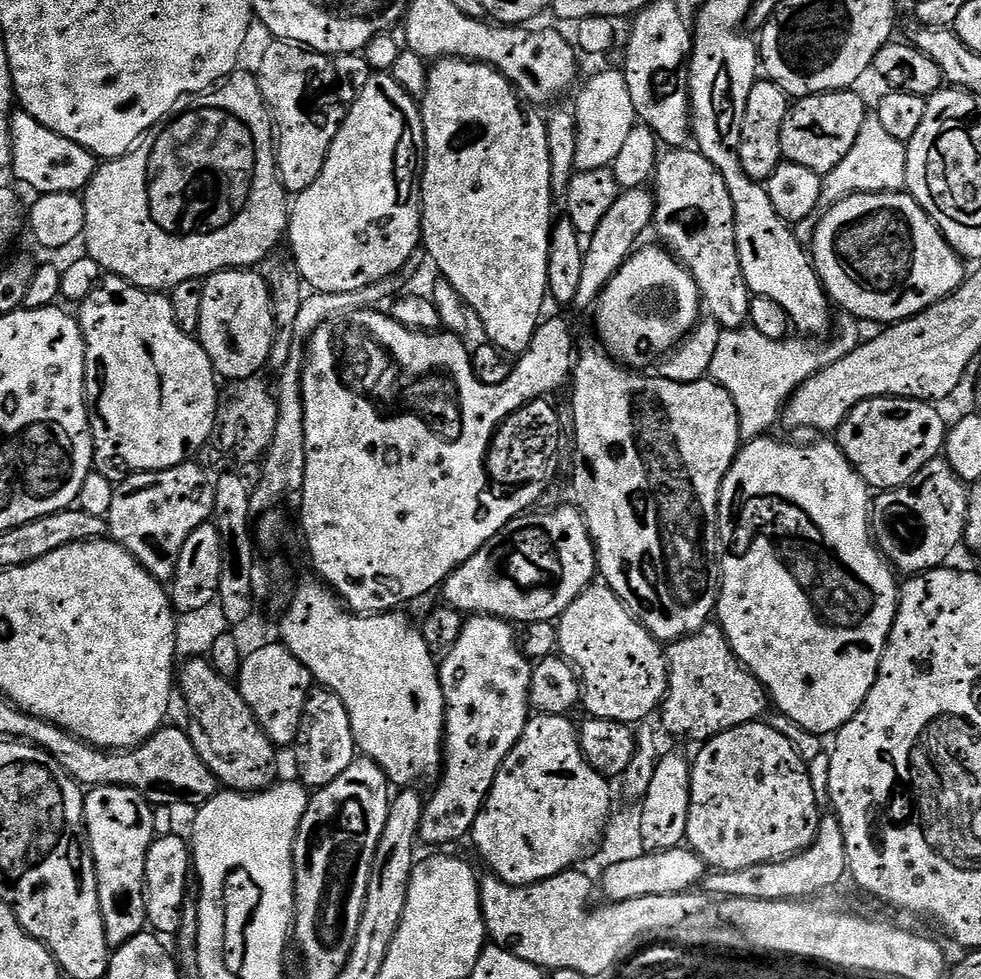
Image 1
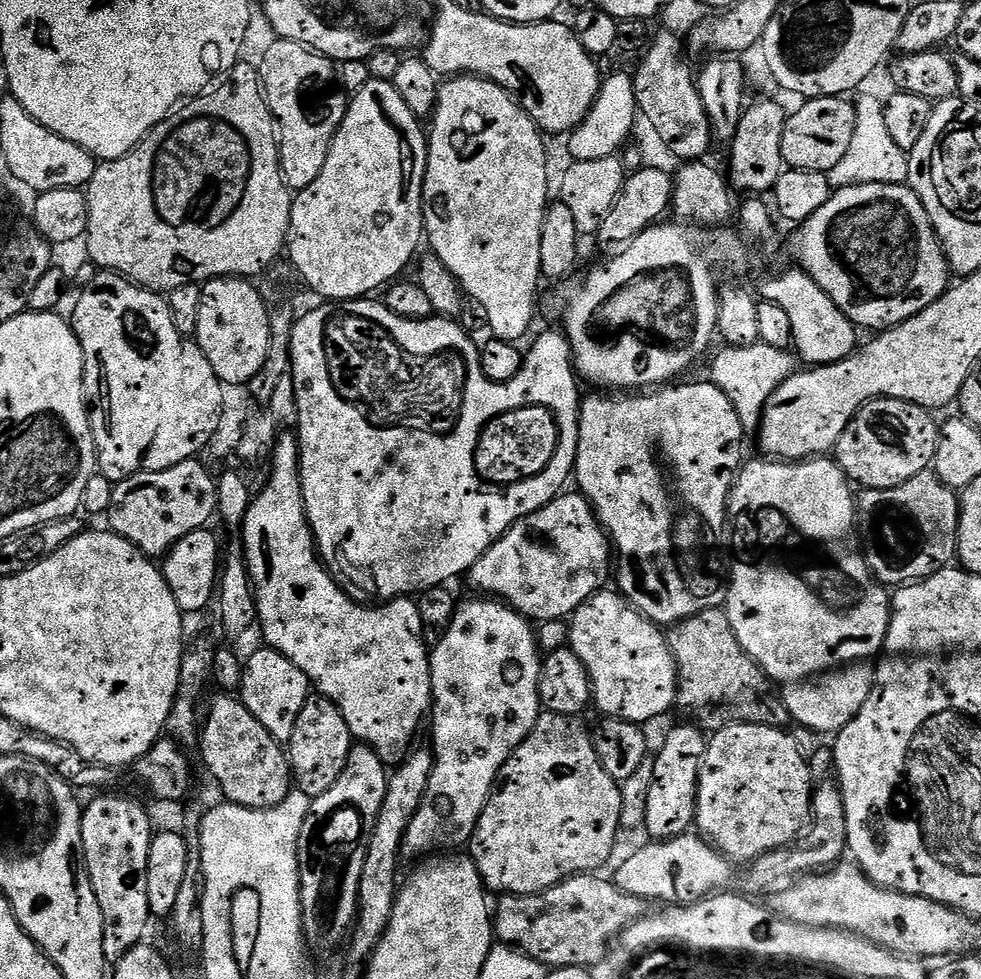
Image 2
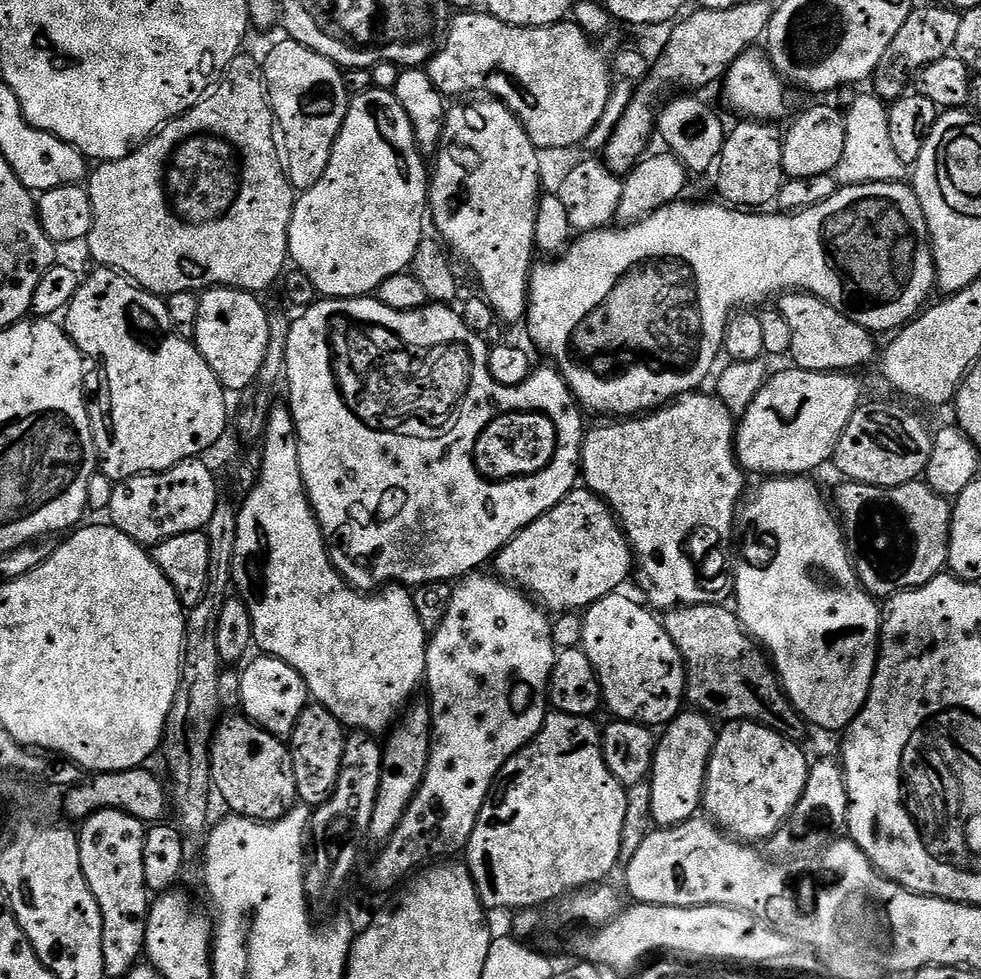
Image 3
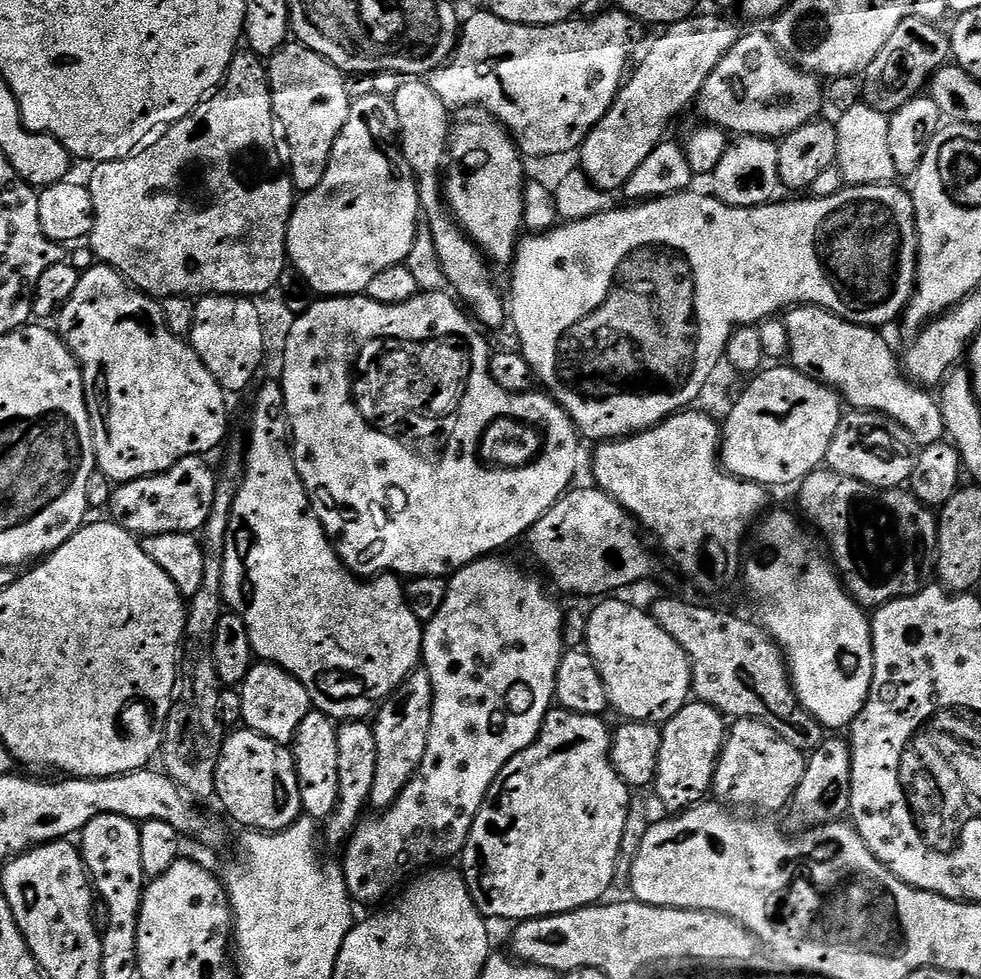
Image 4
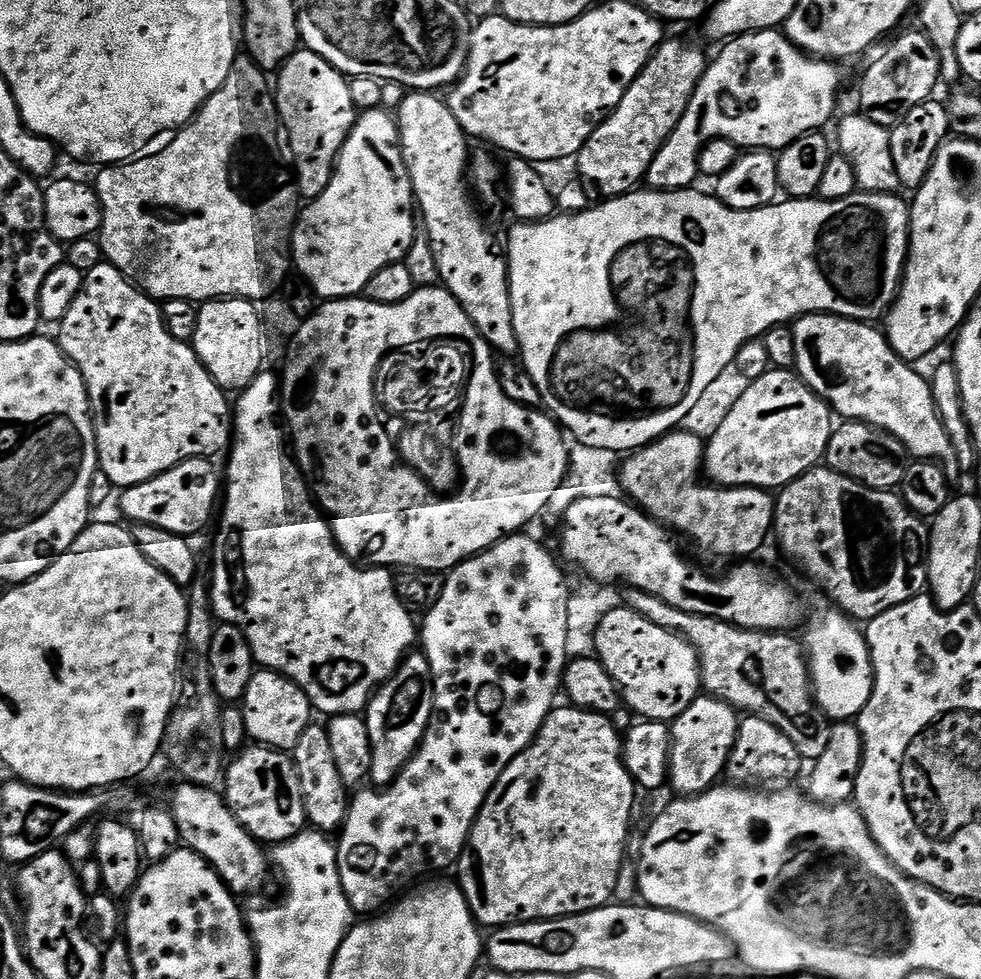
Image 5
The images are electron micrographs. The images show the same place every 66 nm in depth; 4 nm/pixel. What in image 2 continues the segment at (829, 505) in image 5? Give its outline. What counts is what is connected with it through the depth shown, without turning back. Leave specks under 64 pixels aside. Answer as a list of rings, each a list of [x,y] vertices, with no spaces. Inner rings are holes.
[[[935,472],[918,474],[902,486],[886,490],[866,488],[858,496],[858,540],[862,545],[864,560],[873,576],[885,586],[903,586],[925,580],[938,570],[949,567],[956,560],[960,498],[953,489],[946,487]]]

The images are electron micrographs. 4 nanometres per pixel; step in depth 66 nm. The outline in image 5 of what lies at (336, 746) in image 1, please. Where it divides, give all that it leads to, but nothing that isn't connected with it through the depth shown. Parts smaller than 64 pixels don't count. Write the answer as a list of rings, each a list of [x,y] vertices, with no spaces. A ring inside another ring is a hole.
[[[319,722],[309,724],[306,730],[302,730],[302,738],[298,738],[298,746],[292,748],[290,755],[298,774],[298,782],[302,786],[302,802],[307,823],[315,831],[325,834],[335,833],[348,817],[350,790],[338,774],[334,754],[330,751],[330,736],[327,727]]]

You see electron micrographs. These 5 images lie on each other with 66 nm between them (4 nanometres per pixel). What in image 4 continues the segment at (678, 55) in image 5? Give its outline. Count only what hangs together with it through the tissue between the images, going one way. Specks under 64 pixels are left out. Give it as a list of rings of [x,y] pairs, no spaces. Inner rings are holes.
[[[693,14],[676,24],[667,25],[664,32],[648,48],[648,53],[640,60],[640,65],[625,79],[620,86],[620,93],[614,98],[610,110],[590,130],[588,137],[580,145],[581,164],[585,175],[592,180],[594,186],[603,192],[611,194],[619,193],[634,178],[634,170],[654,154],[654,150],[665,143],[668,127],[687,110],[688,107],[697,103],[702,86],[706,86],[706,78],[714,74],[714,66],[722,62],[726,53],[740,41],[742,29],[732,20],[727,20],[727,15],[700,16]]]

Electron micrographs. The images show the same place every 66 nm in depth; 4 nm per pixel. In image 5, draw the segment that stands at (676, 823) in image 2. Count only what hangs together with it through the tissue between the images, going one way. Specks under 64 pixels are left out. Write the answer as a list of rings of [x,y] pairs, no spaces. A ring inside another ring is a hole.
[[[699,696],[696,698],[695,702],[691,703],[690,706],[686,708],[676,718],[675,720],[671,721],[670,729],[669,729],[669,785],[673,786],[673,788],[677,791],[676,794],[680,796],[689,796],[689,795],[696,795],[700,792],[706,792],[708,789],[713,787],[719,780],[717,780],[718,776],[722,776],[727,769],[727,763],[729,754],[733,750],[734,742],[737,740],[737,730],[739,728],[739,721],[740,716],[737,712],[737,709],[732,708],[726,703],[724,700],[719,700],[716,697],[709,697],[709,696]]]

